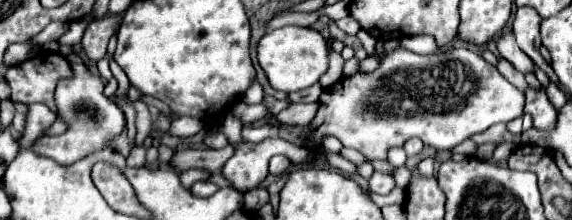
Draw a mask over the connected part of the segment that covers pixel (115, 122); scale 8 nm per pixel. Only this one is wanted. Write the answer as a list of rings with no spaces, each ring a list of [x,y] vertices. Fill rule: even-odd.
[[[68,55],[68,61],[74,69],[74,77],[60,81],[56,87],[58,115],[60,115],[60,119],[64,119],[68,123],[68,131],[58,137],[42,137],[34,143],[36,153],[40,153],[44,157],[52,157],[60,165],[72,165],[74,161],[86,157],[88,153],[110,145],[110,141],[114,137],[118,137],[122,133],[122,129],[126,127],[124,111],[114,101],[110,101],[108,97],[102,95],[104,85],[100,81],[100,77],[90,73],[86,63],[78,55]]]

